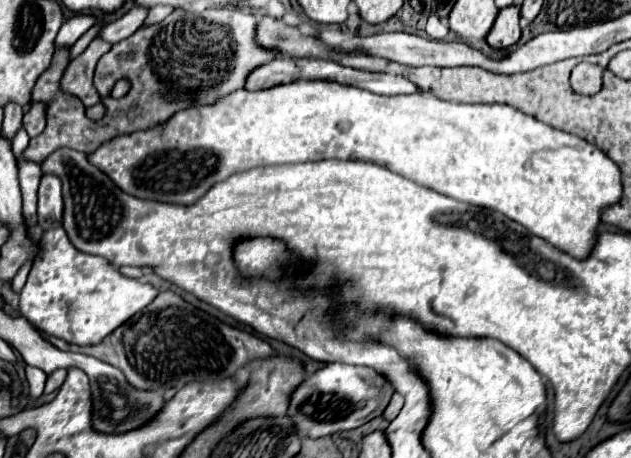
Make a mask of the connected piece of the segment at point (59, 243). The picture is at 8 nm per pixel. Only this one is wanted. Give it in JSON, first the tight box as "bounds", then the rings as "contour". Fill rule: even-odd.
{"bounds":[19,228,157,346],"contour":[[[63,228],[45,230],[39,244],[39,256],[21,290],[19,314],[47,334],[79,346],[99,344],[109,332],[123,324],[123,320],[129,320],[157,296],[151,284],[123,276],[107,258],[79,252]]]}

